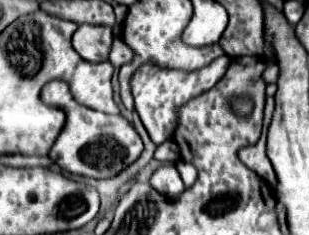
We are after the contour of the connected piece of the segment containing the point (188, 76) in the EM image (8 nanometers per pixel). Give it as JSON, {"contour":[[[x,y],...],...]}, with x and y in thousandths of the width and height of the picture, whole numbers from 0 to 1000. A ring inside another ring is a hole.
{"contour":[[[722,234],[709,243],[702,260],[689,260],[683,277],[644,294],[644,302],[566,302],[566,294],[534,294],[534,285],[515,285],[515,277],[456,277],[430,336],[424,336],[424,379],[430,379],[430,413],[437,413],[437,472],[450,481],[489,600],[502,617],[521,617],[528,600],[553,591],[560,566],[566,566],[566,532],[573,532],[573,489],[579,489],[579,464],[644,413],[650,396],[663,396],[670,379],[696,370],[702,345],[722,328],[722,311],[735,302],[735,277],[741,277],[741,243]]]}

